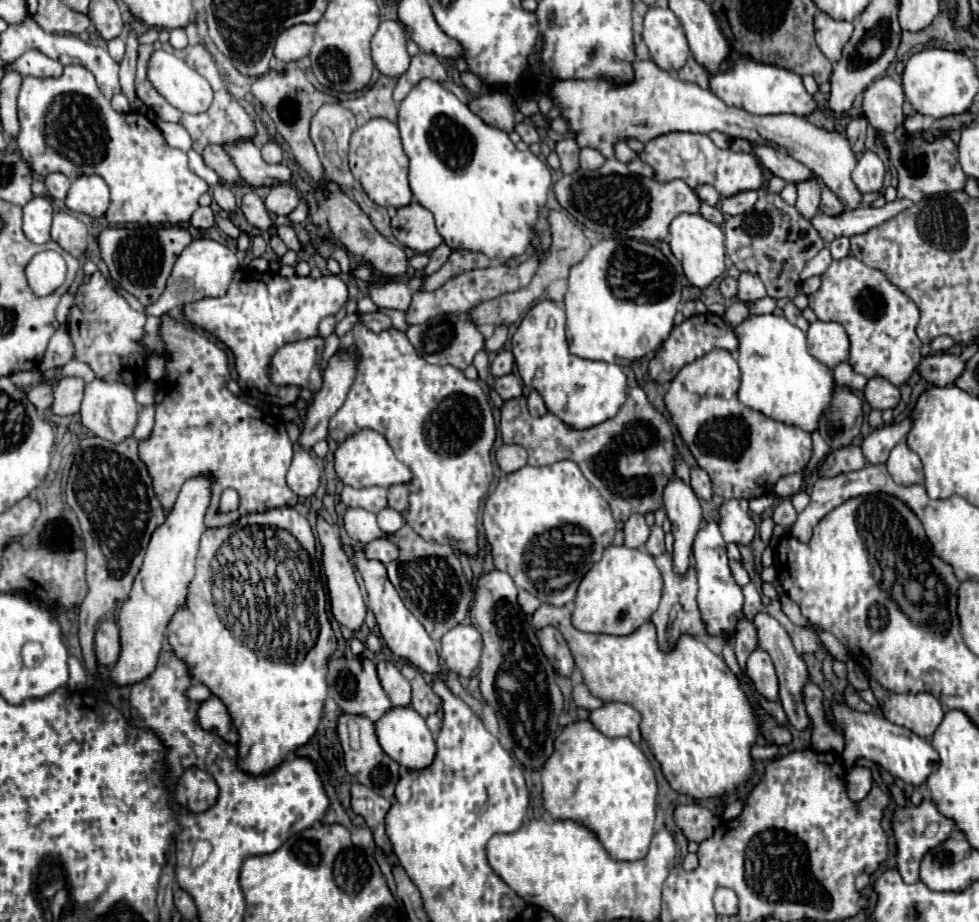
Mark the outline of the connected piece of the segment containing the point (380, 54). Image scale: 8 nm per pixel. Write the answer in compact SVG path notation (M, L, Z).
M382 21L372 37L372 61L376 69L392 79L400 79L410 65L406 51L406 31L398 21Z

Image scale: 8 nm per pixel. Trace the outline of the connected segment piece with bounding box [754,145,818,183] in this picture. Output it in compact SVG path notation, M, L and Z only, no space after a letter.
M754 145L754 151L756 151L758 159L764 163L764 167L768 167L774 175L782 177L784 181L802 183L802 181L808 181L808 179L818 179L812 169L808 169L800 161L796 161L790 155L784 155L780 151L772 149L772 147Z

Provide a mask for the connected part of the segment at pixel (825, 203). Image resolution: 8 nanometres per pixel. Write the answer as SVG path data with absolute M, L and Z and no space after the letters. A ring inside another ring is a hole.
M822 187L822 203L820 203L820 211L822 211L824 215L838 217L840 213L846 211L846 207L840 203L840 199L838 199L828 187Z

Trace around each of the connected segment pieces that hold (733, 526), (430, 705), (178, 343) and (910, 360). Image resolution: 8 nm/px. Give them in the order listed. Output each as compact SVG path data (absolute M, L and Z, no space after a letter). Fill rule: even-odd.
M730 499L720 509L720 533L726 543L736 545L750 545L756 535L756 525L748 515L748 501L744 499Z
M404 665L402 667L402 675L410 681L412 685L412 709L418 711L424 719L430 713L438 711L438 705L442 703L440 697L432 691L432 687L424 681L422 673L414 667L414 665Z
M162 321L160 337L166 345L166 373L158 383L156 391L156 423L148 439L140 441L140 459L146 463L148 473L152 477L154 493L158 495L162 507L166 511L172 509L180 487L186 479L196 477L200 473L212 473L216 477L212 489L212 505L206 515L208 527L222 527L236 523L246 513L258 513L274 507L294 507L298 497L286 485L286 471L292 463L292 443L286 435L286 425L282 419L274 419L274 425L264 417L264 413L244 403L240 397L232 395L226 387L230 379L228 371L228 355L214 341L202 337L198 331L188 329L178 321ZM226 487L232 487L240 493L240 507L232 513L218 513L220 495Z
M846 257L832 261L822 275L822 285L816 293L808 295L810 309L820 321L840 323L850 337L850 365L864 377L884 377L896 387L904 385L922 359L920 339L916 335L918 309L898 287L894 287L884 273Z

